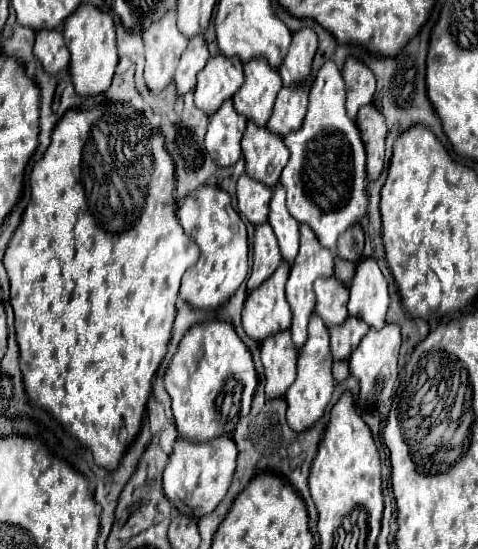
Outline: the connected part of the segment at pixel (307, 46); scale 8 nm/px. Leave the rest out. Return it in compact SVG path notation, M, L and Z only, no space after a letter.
M302 27L292 33L290 49L282 65L278 67L284 85L296 85L310 77L310 67L312 67L312 57L316 53L316 47L318 47L318 39L314 29Z

